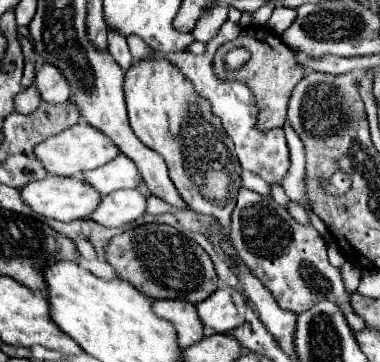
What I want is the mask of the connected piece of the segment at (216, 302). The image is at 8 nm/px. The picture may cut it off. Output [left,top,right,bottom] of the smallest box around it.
[197,288,247,334]

